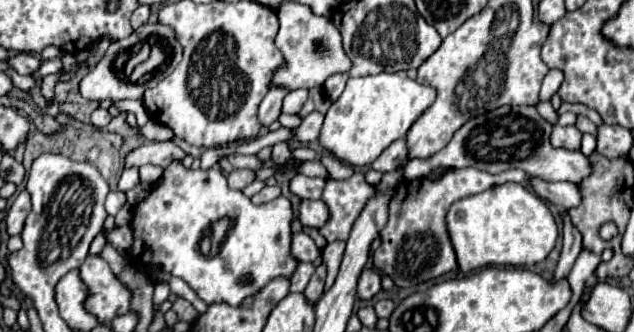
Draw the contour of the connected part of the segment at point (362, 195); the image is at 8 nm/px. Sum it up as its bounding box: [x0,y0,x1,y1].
[319,171,375,241]

